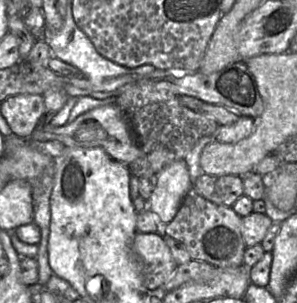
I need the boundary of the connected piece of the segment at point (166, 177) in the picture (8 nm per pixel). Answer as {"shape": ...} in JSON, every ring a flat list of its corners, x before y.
{"shape":[[185,159,165,166,157,175,156,186,147,200,147,208,154,212,162,224,176,215,192,184]]}

